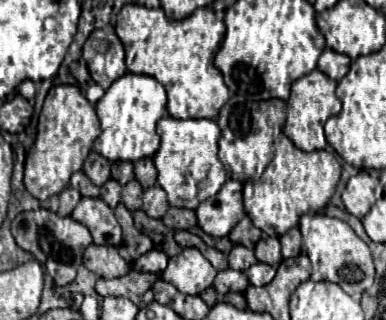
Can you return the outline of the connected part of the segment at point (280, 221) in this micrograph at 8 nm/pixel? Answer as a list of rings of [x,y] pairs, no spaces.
[[[284,133],[276,139],[276,155],[258,181],[243,185],[243,204],[252,223],[270,237],[280,237],[298,225],[300,215],[322,211],[340,181],[340,163],[328,151],[300,151]]]

